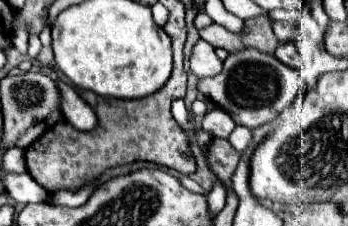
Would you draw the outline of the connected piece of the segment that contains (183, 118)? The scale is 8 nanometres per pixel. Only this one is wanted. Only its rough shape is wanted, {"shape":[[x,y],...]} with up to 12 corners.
{"shape":[[181,98],[171,104],[173,116],[179,126],[189,128],[189,112]]}

